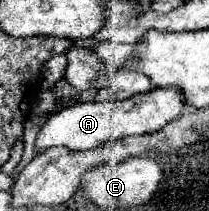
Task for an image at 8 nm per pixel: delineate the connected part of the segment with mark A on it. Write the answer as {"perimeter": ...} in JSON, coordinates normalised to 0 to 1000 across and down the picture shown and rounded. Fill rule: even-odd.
{"perimeter":[[[837,408],[732,417],[694,445],[646,445],[598,474],[531,474],[531,483],[426,483],[426,493],[359,493],[282,521],[273,540],[234,550],[215,597],[196,607],[167,711],[196,720],[254,692],[311,692],[330,711],[435,711],[502,673],[608,654],[608,645],[675,645],[770,616],[828,559],[856,559],[885,521],[885,455],[837,427]]]}

